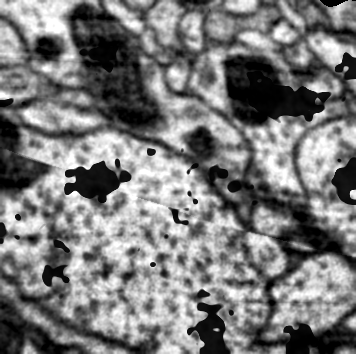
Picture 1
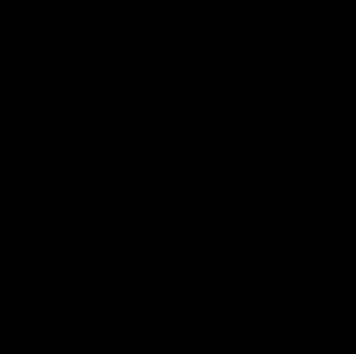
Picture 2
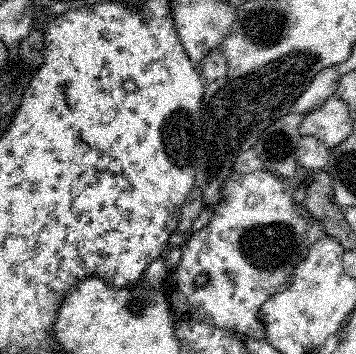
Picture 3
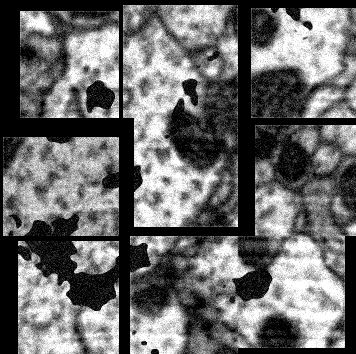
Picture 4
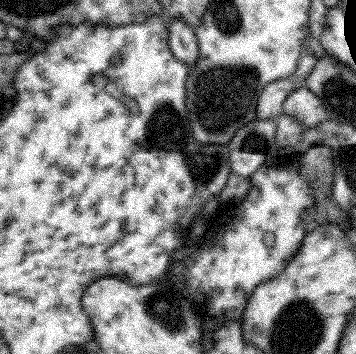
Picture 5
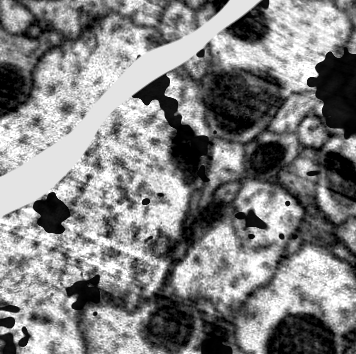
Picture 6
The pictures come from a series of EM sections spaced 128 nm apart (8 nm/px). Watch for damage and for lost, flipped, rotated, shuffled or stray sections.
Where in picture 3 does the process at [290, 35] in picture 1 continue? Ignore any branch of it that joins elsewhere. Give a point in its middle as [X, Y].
[355, 263]

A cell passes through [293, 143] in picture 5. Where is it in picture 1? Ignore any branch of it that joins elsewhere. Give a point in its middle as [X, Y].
[191, 25]

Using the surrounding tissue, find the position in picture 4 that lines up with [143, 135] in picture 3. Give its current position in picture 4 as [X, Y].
[154, 129]

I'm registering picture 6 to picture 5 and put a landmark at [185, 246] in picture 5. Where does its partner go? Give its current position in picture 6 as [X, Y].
[175, 257]

